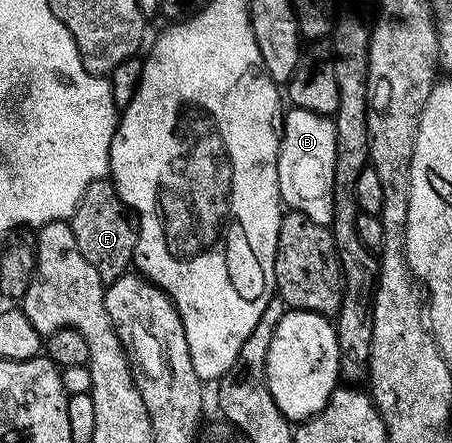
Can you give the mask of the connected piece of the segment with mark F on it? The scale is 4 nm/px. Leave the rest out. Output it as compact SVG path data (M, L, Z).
M102 180L90 184L75 208L71 225L75 232L75 244L79 244L79 252L83 252L87 264L91 264L95 272L99 272L102 282L114 282L134 265L137 226L112 181Z

